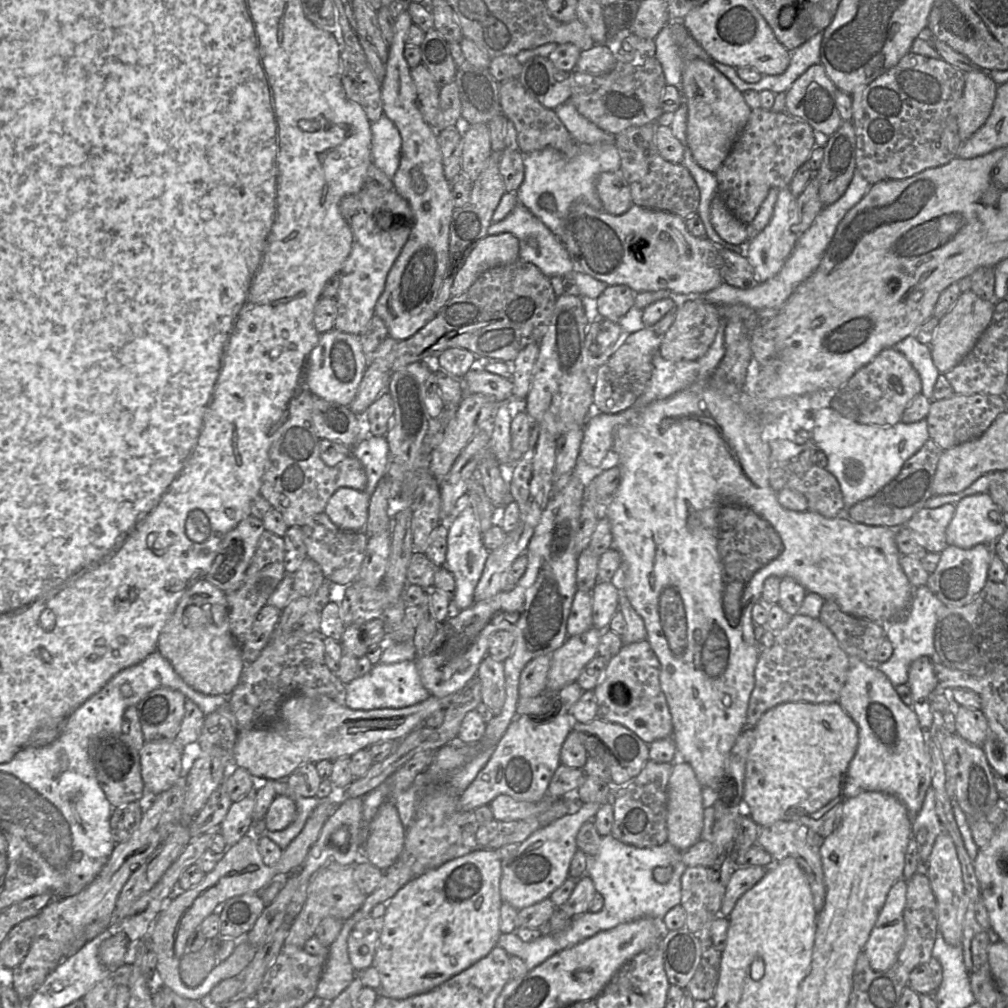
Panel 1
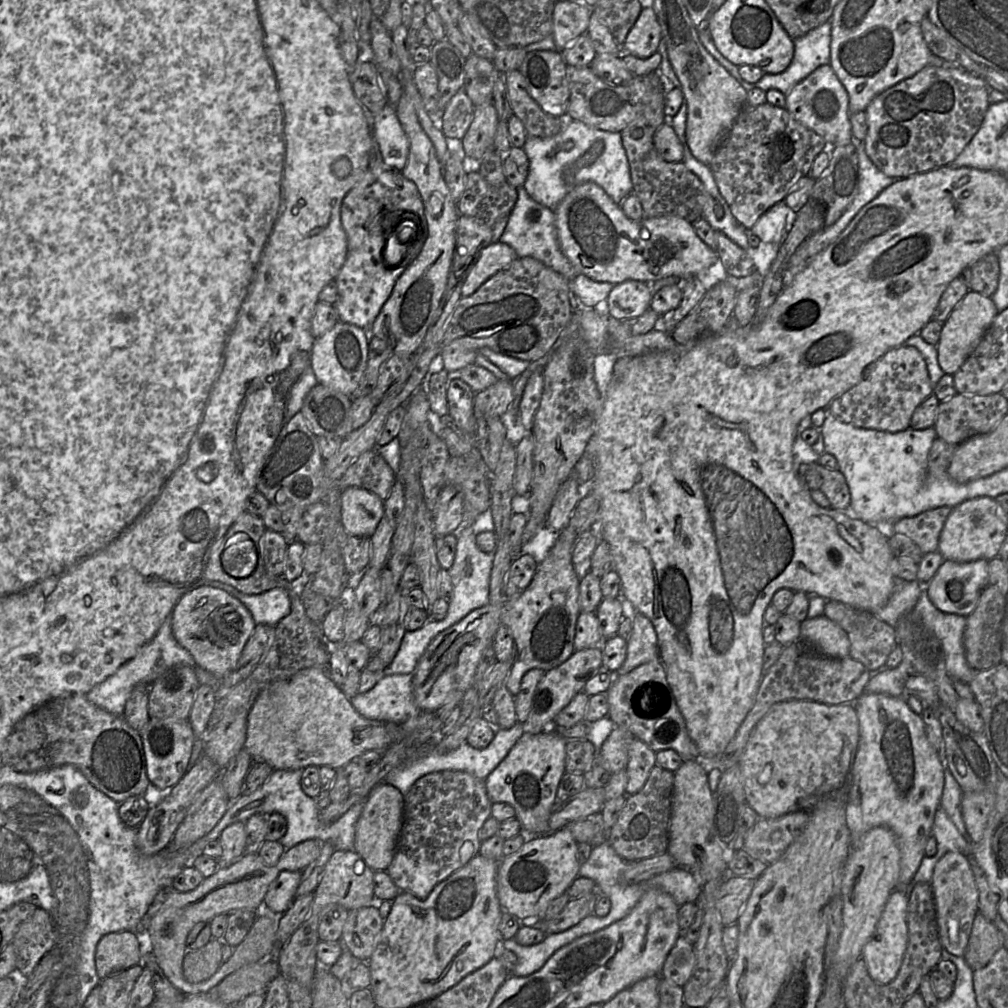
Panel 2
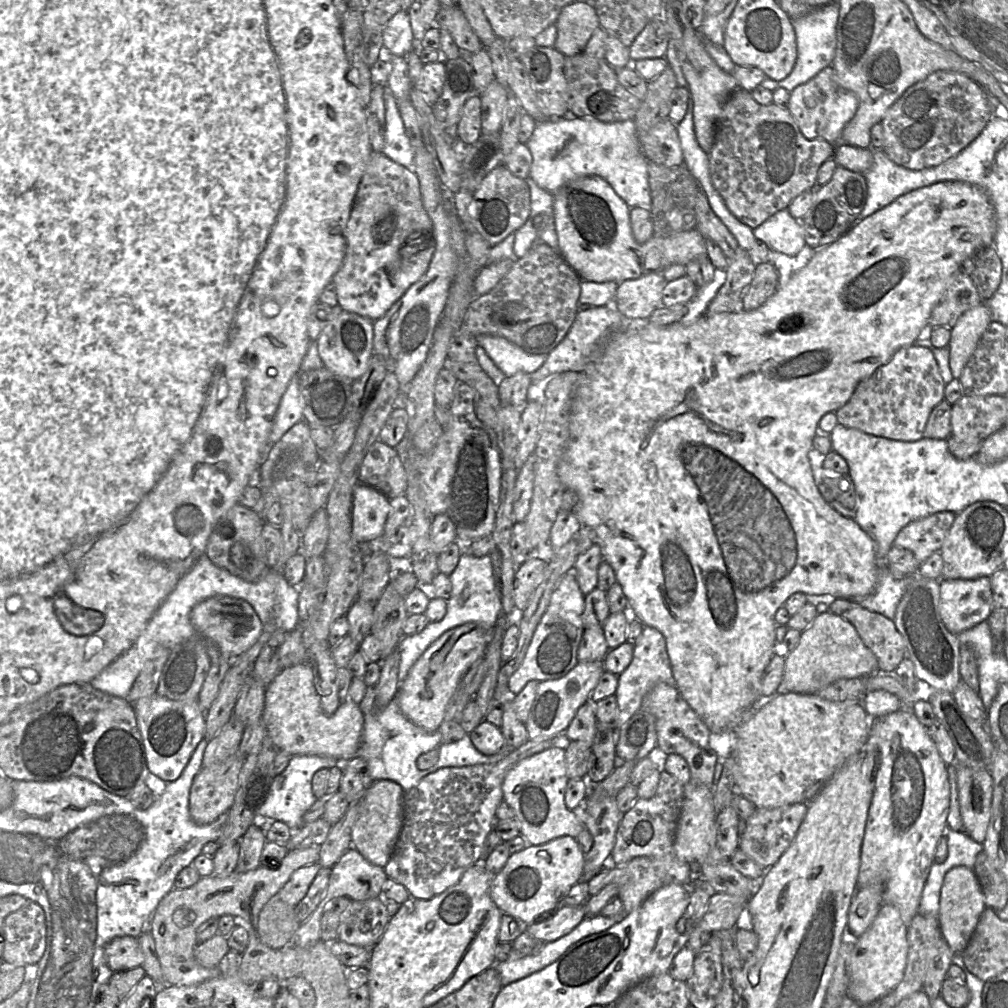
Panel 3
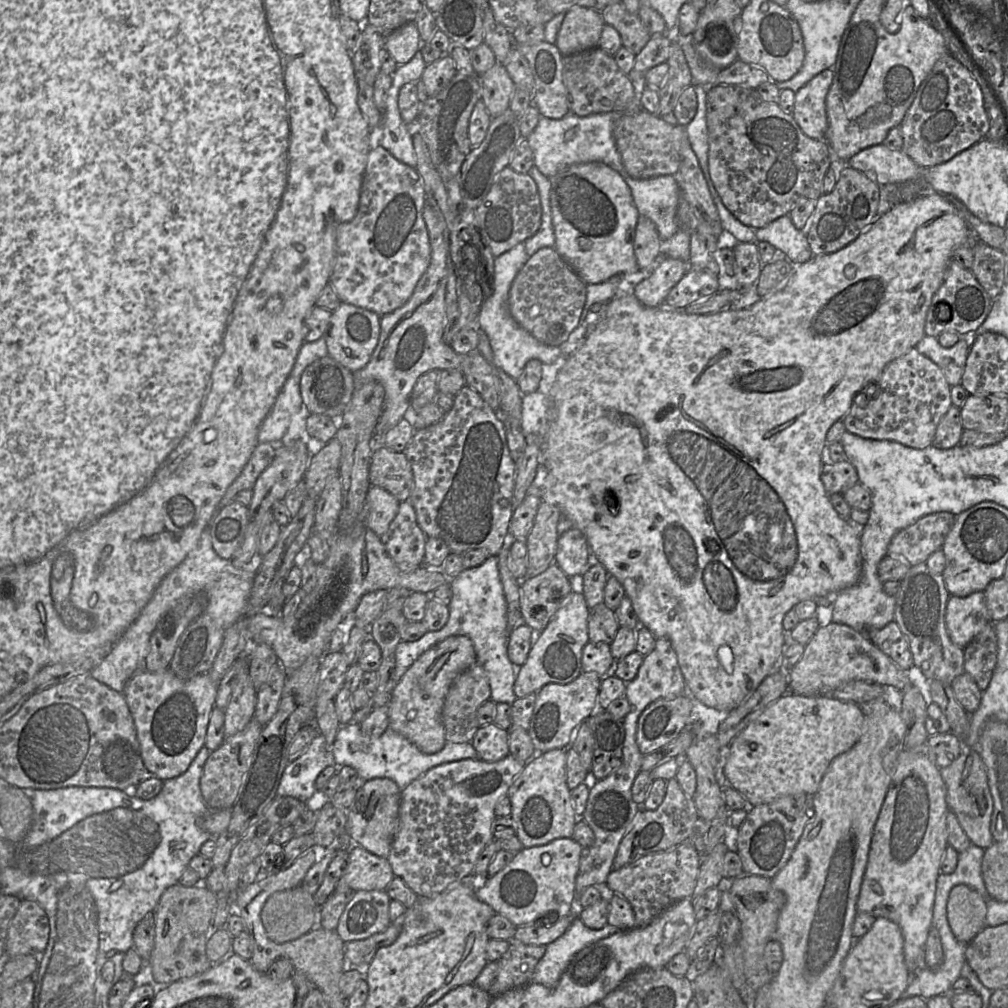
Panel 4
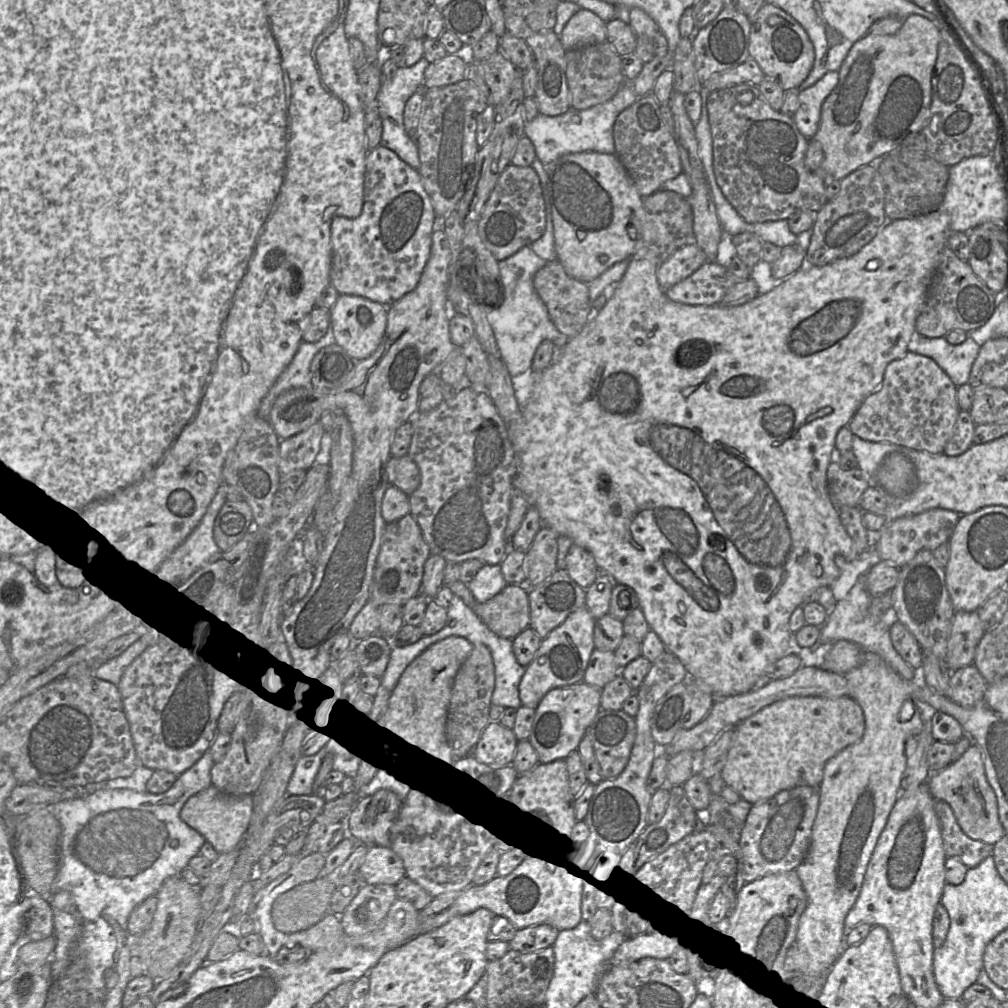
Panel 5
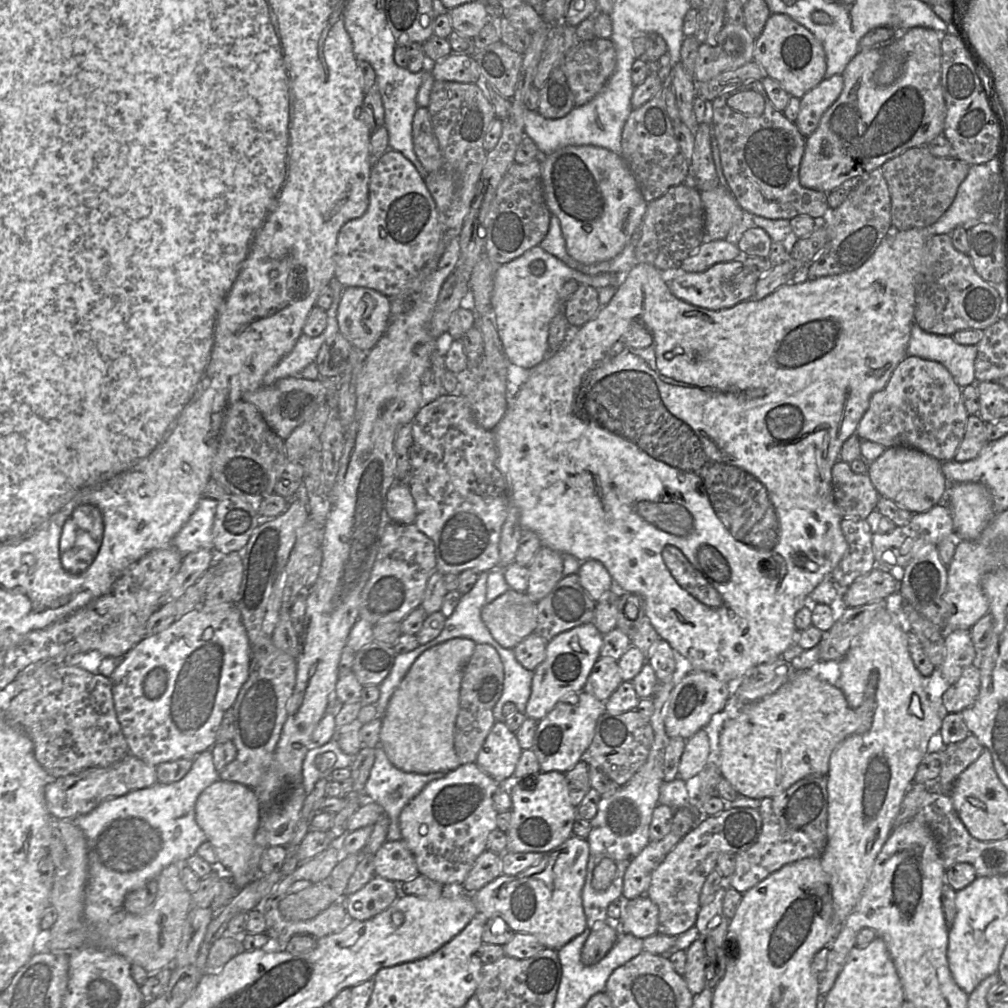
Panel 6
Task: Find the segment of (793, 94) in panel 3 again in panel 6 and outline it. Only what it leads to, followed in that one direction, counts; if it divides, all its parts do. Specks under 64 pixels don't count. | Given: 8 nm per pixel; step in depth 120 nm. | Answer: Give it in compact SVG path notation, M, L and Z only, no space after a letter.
M842 74L824 78L800 99L795 125L804 136L810 136L817 128L824 112L836 101L843 89Z

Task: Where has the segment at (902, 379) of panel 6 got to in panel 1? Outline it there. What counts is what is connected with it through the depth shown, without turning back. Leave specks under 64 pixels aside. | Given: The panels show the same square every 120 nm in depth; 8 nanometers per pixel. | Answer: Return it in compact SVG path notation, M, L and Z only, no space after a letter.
M890 347L877 354L839 388L830 407L862 424L890 426L901 421L908 403L921 391L922 382L918 372L901 352Z

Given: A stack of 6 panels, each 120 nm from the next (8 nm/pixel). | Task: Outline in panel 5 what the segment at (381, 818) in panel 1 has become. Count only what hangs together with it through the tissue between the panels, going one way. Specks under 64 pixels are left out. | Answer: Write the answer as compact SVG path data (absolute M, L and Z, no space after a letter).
M390 789L359 798L346 819L347 836L358 844L390 847L391 827L401 800Z

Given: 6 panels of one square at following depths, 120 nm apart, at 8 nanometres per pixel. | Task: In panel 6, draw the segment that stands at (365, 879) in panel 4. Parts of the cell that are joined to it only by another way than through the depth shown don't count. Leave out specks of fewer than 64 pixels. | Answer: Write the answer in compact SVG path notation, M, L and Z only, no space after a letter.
M404 840L386 841L374 854L375 875L402 884L420 875Z

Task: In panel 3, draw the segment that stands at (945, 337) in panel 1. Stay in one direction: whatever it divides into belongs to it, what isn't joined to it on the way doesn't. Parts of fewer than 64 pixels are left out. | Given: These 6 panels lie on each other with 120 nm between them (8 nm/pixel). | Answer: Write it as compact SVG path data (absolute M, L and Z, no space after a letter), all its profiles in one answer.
M984 301L964 312L951 328L948 344L949 365L954 378L959 380L967 361L991 321L991 311Z

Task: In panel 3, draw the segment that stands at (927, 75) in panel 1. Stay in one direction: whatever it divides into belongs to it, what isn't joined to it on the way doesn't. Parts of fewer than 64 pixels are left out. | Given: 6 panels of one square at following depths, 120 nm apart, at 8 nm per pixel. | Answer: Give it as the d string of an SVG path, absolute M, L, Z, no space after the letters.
M939 70L906 89L880 121L884 133L883 153L897 165L921 170L939 165L967 147L986 127L994 115L987 92L968 76Z

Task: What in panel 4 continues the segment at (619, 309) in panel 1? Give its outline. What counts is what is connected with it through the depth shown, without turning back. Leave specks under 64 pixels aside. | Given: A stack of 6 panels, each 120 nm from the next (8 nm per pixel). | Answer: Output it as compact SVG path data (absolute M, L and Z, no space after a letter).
M662 258L651 274L632 287L635 297L644 306L655 308L664 304L670 290L691 269L689 262L674 258Z

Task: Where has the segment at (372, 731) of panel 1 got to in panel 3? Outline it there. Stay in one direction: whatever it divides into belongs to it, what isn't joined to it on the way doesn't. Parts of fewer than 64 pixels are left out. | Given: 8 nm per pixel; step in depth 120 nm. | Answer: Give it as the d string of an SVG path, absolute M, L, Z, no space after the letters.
M310 664L281 670L266 687L261 720L267 736L280 751L295 755L329 756L345 763L356 756L362 742L364 714L350 699L341 702L332 715L323 712Z

